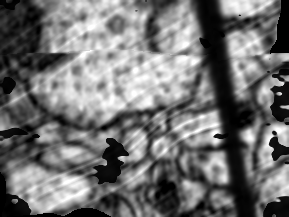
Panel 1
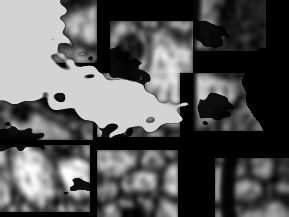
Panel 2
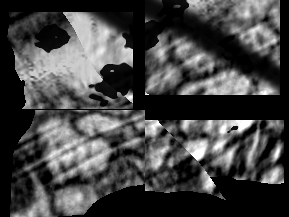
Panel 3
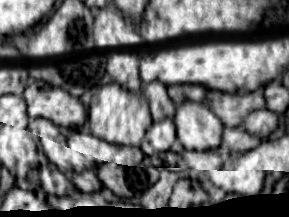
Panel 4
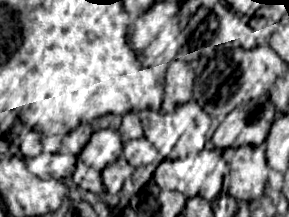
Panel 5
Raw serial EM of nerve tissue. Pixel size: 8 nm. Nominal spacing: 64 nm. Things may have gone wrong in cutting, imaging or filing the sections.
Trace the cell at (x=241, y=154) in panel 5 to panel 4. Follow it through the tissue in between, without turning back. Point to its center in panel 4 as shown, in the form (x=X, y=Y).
(x=16, y=142)

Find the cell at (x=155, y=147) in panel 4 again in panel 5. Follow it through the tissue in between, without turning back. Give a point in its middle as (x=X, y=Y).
(x=143, y=152)

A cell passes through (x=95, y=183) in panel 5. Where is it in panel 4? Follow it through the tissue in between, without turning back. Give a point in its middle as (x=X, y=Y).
(x=238, y=139)

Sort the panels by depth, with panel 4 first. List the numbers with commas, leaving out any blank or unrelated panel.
4, 2, 1, 3, 5

